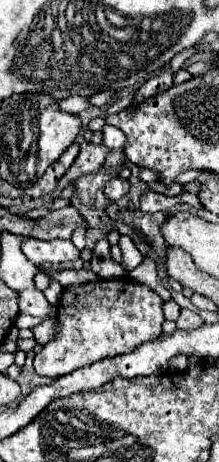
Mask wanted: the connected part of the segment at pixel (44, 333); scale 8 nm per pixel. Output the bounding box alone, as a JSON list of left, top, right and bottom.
[32,320,58,344]

